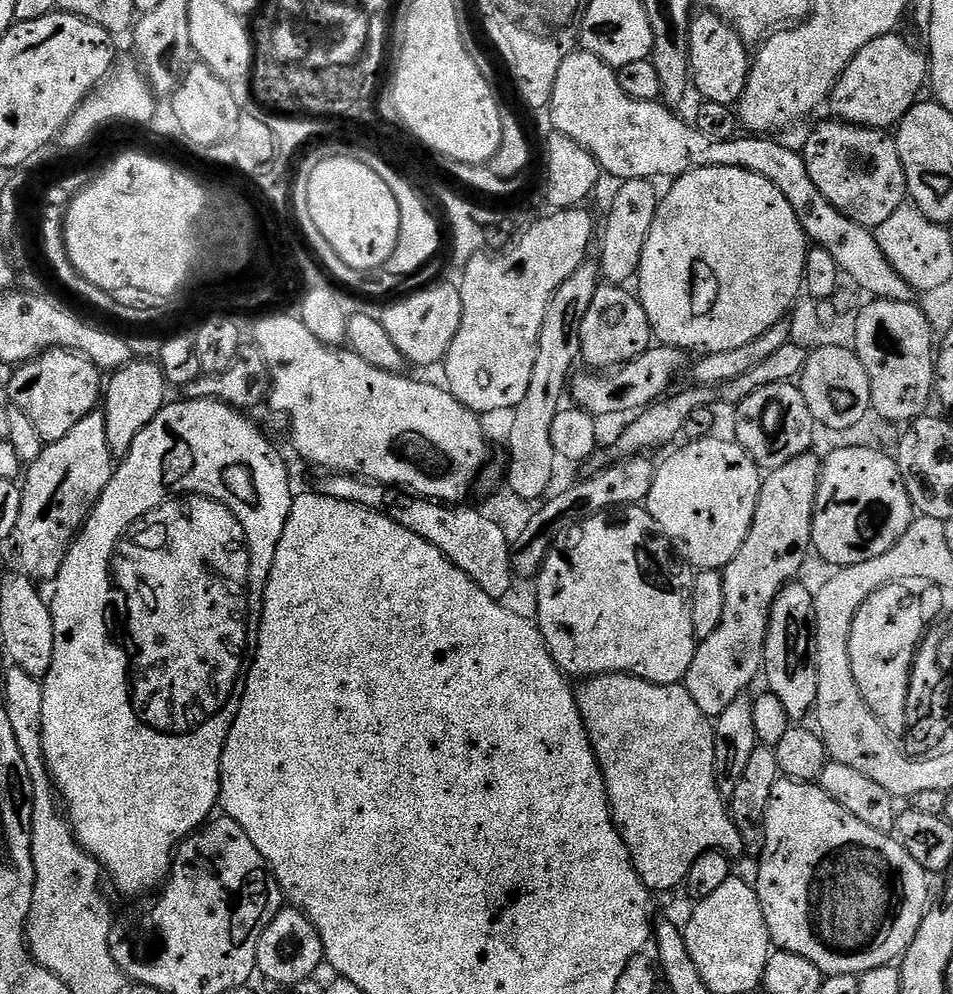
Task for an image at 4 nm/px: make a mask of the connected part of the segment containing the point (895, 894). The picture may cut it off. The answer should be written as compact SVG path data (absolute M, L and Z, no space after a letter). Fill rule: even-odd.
M787 778L777 780L774 790L770 790L770 806L766 810L762 831L764 831L764 853L760 856L760 873L757 874L756 880L754 879L754 887L756 897L760 899L771 943L777 949L793 952L802 958L812 960L821 973L829 977L842 975L855 977L857 974L880 968L883 964L892 964L903 957L914 942L922 918L930 907L930 901L928 901L930 873L918 862L914 862L914 858L904 849L899 839L893 838L888 832L879 832L877 828L866 826L866 822L854 818L854 814L850 814L850 810L834 802L834 798L830 798L830 794L826 794L819 783Z

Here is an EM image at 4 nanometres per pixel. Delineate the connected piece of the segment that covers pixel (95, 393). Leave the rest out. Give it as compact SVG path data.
M49 350L35 360L17 367L8 384L11 403L30 418L41 440L61 440L76 423L97 407L102 396L102 372L78 352Z

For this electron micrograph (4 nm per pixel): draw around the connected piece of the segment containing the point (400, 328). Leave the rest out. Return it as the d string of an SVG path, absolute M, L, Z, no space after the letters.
M432 284L397 304L392 304L382 315L382 323L386 334L398 346L405 361L411 364L436 364L448 355L451 343L458 334L462 322L463 308L459 287L452 284Z

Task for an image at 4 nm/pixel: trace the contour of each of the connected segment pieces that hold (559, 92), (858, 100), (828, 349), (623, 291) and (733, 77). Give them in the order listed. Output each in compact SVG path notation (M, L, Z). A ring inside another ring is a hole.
M577 50L571 52L566 62L562 62L558 70L558 78L554 78L554 94L550 105L553 124L551 127L561 132L566 138L578 142L582 150L589 152L600 163L601 173L608 175L609 172L610 175L617 176L617 181L620 182L626 180L655 181L656 176L675 178L699 168L741 168L750 170L754 174L762 174L762 178L774 182L774 186L778 186L778 190L786 194L790 206L794 206L794 214L798 214L798 222L804 233L808 235L809 241L817 248L830 250L834 262L838 262L841 273L847 279L849 276L857 284L855 287L861 293L862 291L869 292L869 297L877 300L909 302L913 299L914 290L904 281L902 274L898 274L898 270L890 266L886 254L882 254L882 246L878 246L875 231L846 218L846 214L838 211L824 197L822 190L818 190L818 186L814 186L814 181L810 179L810 170L806 170L806 162L801 153L787 149L779 139L769 138L764 134L740 134L734 140L714 142L706 138L706 134L698 131L689 121L687 124L682 117L675 116L672 113L675 111L669 105L663 102L638 102L630 98L630 94L626 94L626 90L618 86L616 74L617 69L602 62L602 58L583 50Z
M896 32L886 34L882 38L874 38L870 46L862 46L858 54L846 66L838 82L832 87L830 105L831 115L835 119L843 120L845 124L861 124L863 128L878 128L892 130L899 125L902 117L921 99L920 91L925 91L930 80L930 60L923 51L920 52L907 40Z
M836 345L813 347L808 352L804 369L800 371L798 387L802 398L806 398L813 421L817 425L825 424L833 433L854 426L854 422L865 416L872 406L870 380L852 348Z
M607 282L601 283L596 289L594 298L590 302L590 310L580 319L578 339L580 341L580 355L583 363L592 370L615 370L622 364L629 364L634 358L641 356L645 350L653 347L654 337L652 327L646 318L646 310L641 306L635 295L628 293L629 289Z
M707 10L693 15L692 25L688 31L688 67L690 84L700 91L700 100L718 102L729 106L739 105L742 94L746 90L748 70L750 67L749 45L732 25Z

